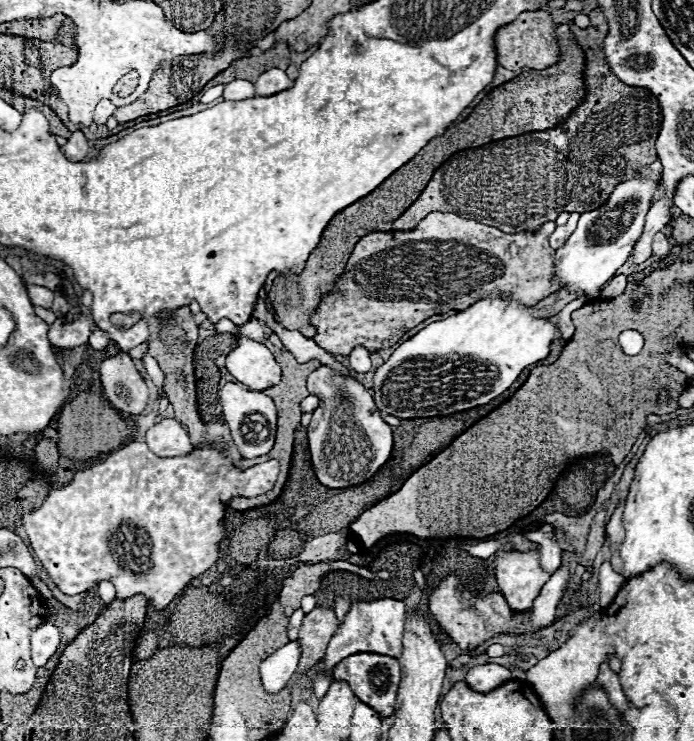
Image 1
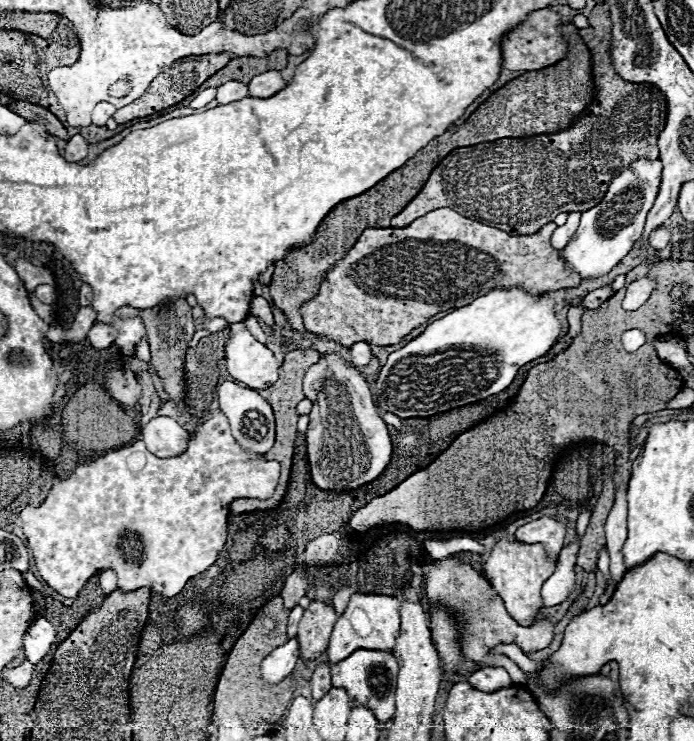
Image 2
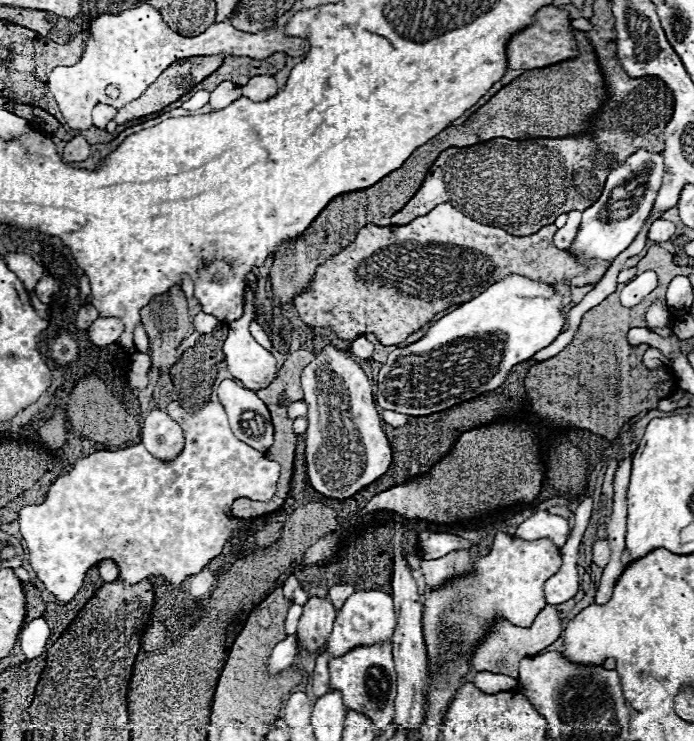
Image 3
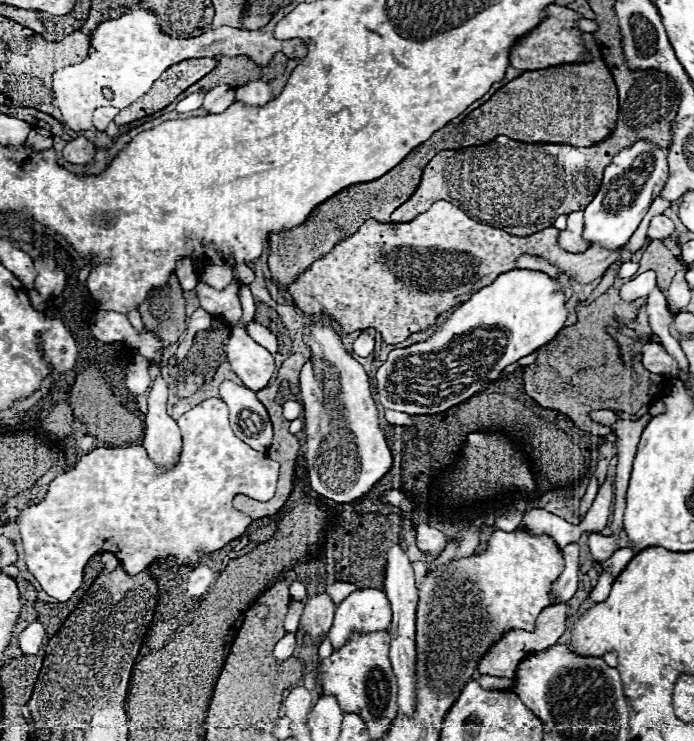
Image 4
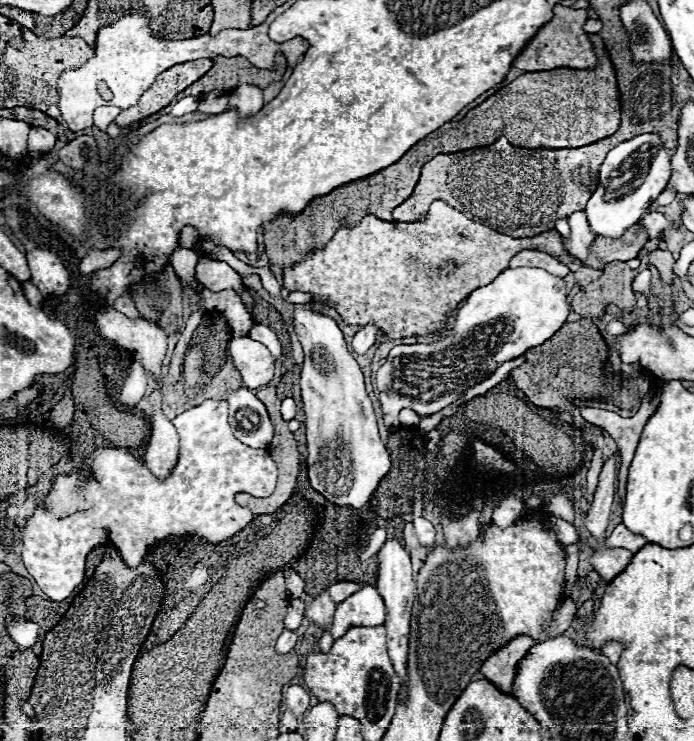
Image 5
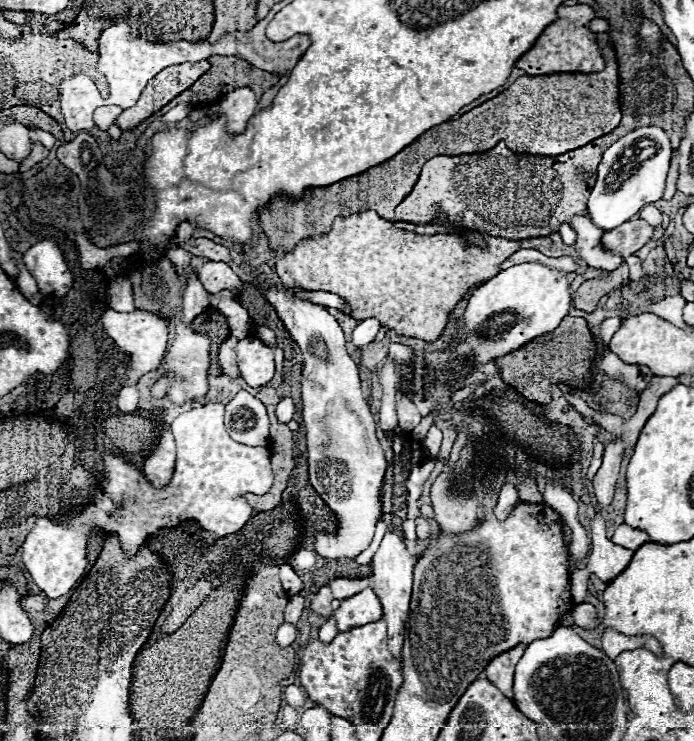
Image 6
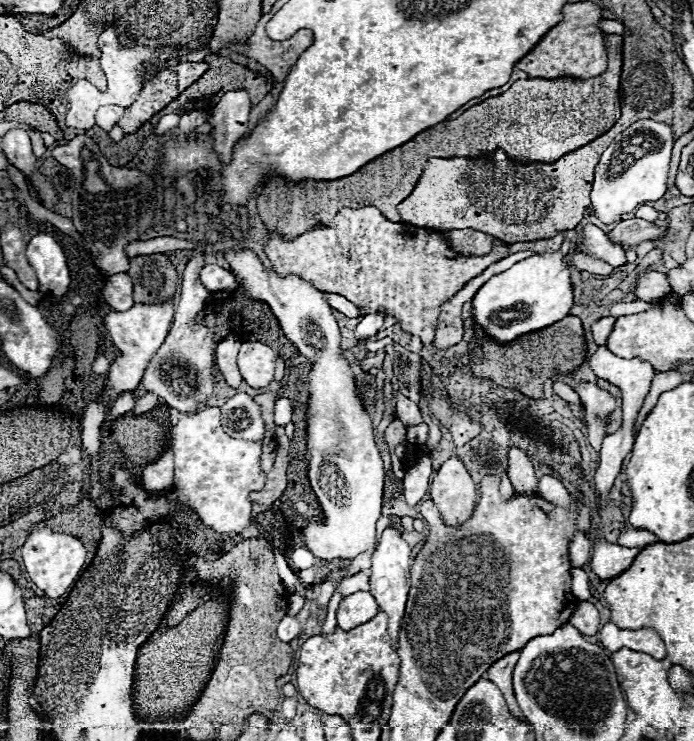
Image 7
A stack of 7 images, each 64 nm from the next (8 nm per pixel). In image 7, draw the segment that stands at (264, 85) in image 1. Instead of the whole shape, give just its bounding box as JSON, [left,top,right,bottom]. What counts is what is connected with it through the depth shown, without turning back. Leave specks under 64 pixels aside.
[208,90,252,164]

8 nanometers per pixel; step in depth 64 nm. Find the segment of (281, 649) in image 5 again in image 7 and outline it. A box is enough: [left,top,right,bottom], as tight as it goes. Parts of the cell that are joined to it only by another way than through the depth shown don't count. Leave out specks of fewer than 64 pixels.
[276,614,302,642]

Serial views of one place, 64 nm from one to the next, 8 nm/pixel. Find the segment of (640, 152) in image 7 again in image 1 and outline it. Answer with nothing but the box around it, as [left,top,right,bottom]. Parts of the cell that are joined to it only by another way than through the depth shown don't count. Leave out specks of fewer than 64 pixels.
[556,160,662,296]

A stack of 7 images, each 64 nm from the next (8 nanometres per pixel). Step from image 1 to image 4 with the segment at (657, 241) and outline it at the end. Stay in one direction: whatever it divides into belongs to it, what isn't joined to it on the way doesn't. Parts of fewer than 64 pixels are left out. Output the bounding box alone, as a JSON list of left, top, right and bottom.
[650,214,674,240]

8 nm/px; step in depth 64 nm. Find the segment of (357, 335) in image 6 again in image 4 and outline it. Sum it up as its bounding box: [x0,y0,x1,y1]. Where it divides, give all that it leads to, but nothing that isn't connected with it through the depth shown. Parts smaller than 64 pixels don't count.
[352,330,374,358]

